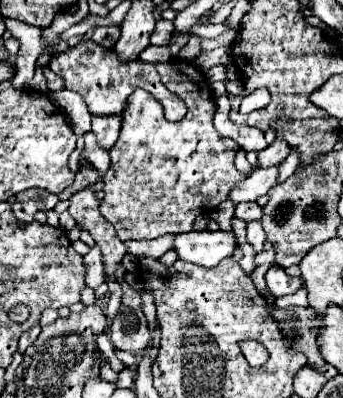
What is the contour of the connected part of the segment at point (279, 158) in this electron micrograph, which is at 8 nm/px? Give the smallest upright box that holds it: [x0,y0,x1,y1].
[258,138,290,166]

